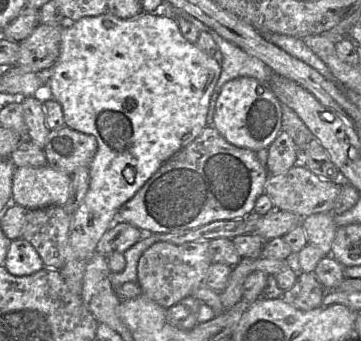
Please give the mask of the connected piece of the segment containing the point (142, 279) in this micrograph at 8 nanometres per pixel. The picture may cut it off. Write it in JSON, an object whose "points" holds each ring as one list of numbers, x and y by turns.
{"points":[[198,240,182,244,161,241,152,244,140,256,137,266,137,283,143,294,165,309,191,296,197,287,205,284,207,271,212,264,209,241]]}

